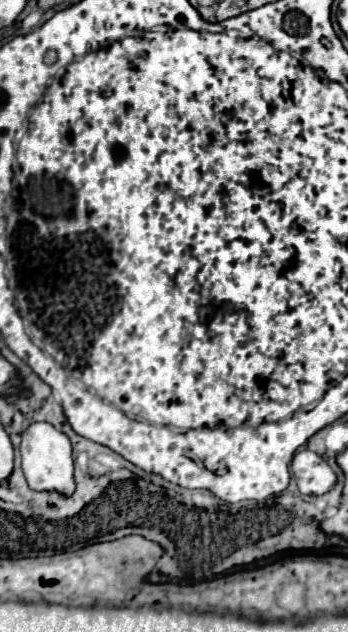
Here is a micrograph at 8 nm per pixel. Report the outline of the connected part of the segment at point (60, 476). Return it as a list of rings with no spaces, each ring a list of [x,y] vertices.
[[[36,422],[22,434],[20,444],[22,454],[22,472],[26,482],[36,492],[58,492],[62,496],[72,496],[74,484],[74,464],[72,464],[72,446],[66,434],[58,432],[52,424]]]

